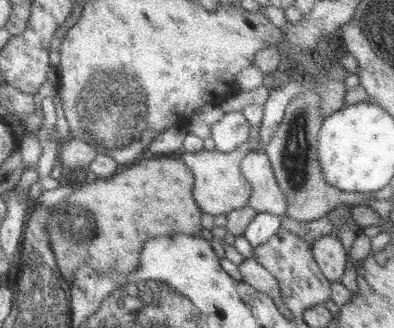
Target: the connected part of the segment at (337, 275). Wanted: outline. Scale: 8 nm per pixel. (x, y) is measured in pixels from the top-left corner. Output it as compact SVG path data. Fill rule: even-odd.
M326 235L312 243L312 252L322 274L330 281L341 281L346 268L346 250L340 238Z

